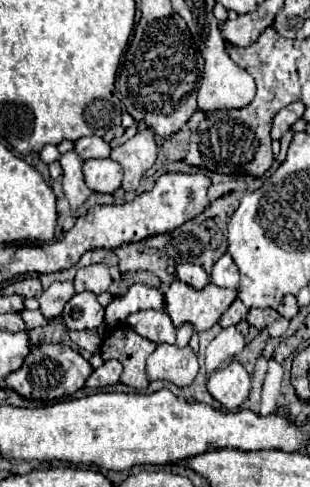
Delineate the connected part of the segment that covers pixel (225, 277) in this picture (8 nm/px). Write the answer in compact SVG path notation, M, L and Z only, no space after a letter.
M225 253L225 255L213 265L211 283L215 283L217 287L231 287L231 289L239 285L239 269L235 267L235 261L231 259L231 255Z

